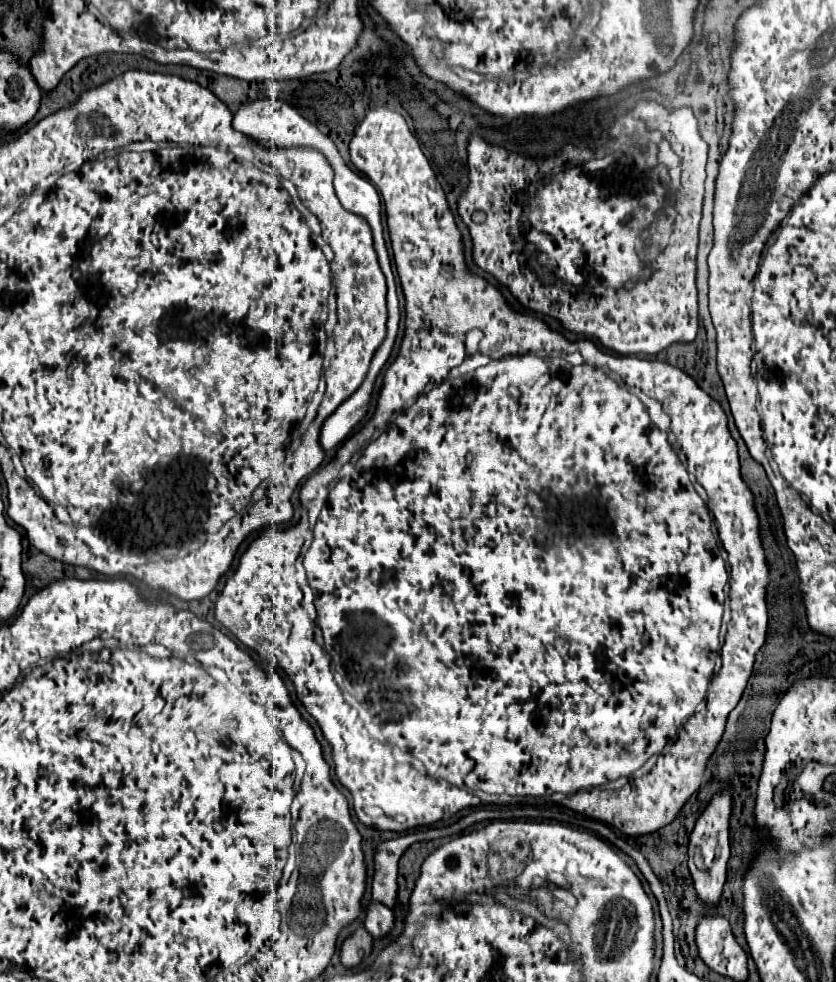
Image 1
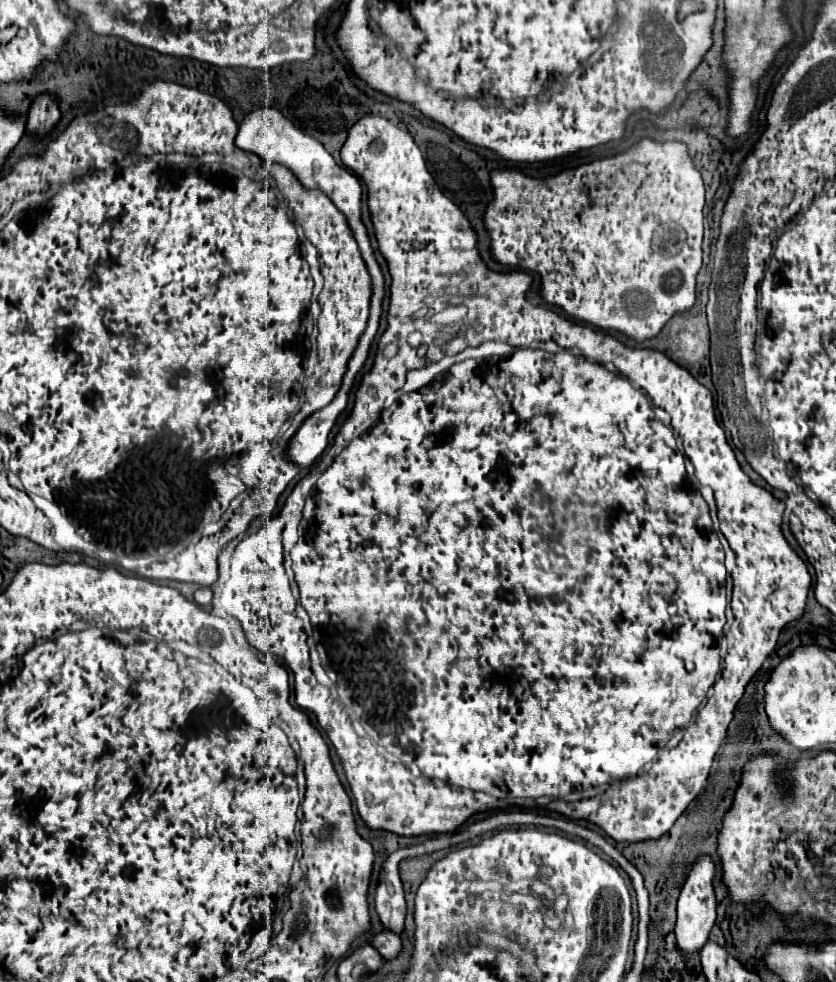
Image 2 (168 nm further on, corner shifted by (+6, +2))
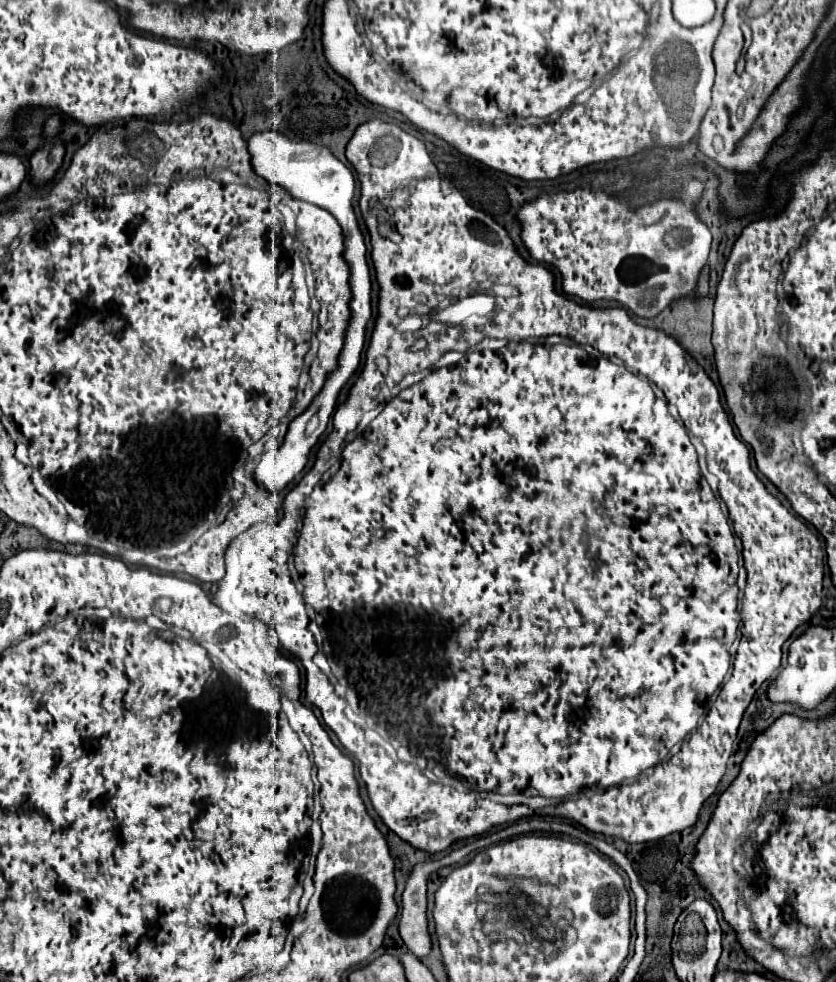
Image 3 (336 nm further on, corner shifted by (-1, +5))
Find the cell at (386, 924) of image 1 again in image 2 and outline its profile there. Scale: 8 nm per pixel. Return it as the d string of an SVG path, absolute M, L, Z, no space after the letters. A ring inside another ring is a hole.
M382 927L382 931L378 931L370 943L378 949L384 959L392 959L400 951L400 937L388 927Z

